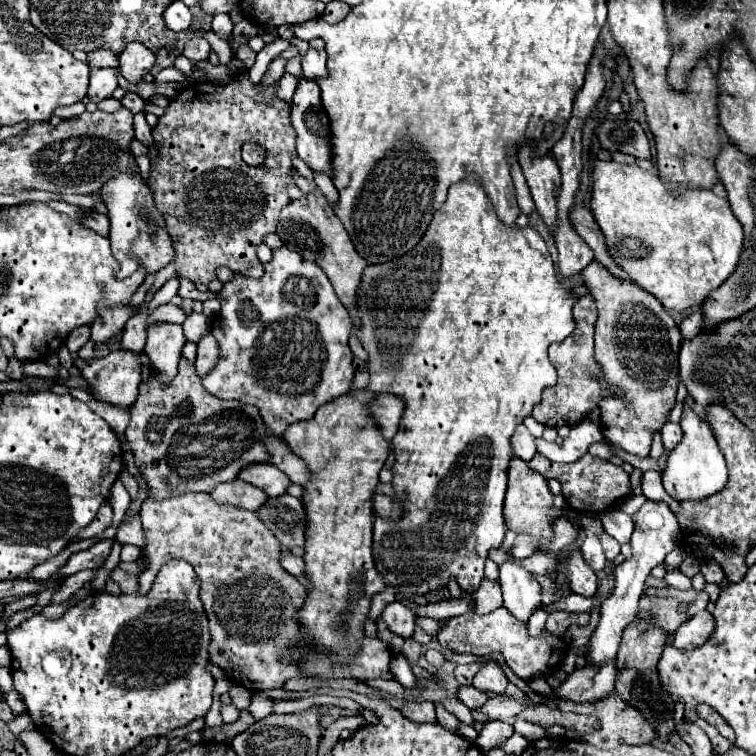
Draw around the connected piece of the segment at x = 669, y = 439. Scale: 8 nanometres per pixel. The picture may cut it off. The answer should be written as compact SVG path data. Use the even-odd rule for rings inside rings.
M666 423L662 429L662 445L666 451L672 451L682 441L682 429L678 423Z

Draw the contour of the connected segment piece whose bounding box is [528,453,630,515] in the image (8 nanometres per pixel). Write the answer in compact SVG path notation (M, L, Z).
M536 453L528 465L530 465L530 469L544 475L546 479L556 479L562 483L564 499L574 511L586 511L586 513L600 515L600 513L606 513L608 509L616 507L616 503L620 503L620 499L624 499L630 493L630 475L622 467L618 467L610 461L592 457L588 453L574 463L554 463L554 461L546 459L544 455Z

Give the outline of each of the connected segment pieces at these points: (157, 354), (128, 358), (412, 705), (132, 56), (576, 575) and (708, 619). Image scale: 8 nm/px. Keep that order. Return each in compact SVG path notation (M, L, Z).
M152 325L148 329L148 341L144 347L144 353L150 359L150 367L158 373L160 383L168 385L172 377L178 373L178 361L180 351L184 347L186 339L180 325Z
M112 351L106 357L100 359L78 359L76 365L82 373L82 377L88 383L88 391L92 393L94 399L116 405L116 407L132 407L136 397L138 397L138 379L140 379L140 357L142 353L132 353L132 351Z
M406 702L400 712L408 719L418 723L437 723L435 706L432 702Z
M130 43L122 55L120 55L120 67L122 75L128 83L140 83L146 73L150 73L156 57L150 49L146 49L142 43Z
M574 551L568 559L568 575L570 575L570 587L574 593L582 597L592 597L598 589L598 577L592 571L592 567L582 559L580 551Z
M702 611L678 629L678 633L672 637L672 645L676 649L684 649L684 651L696 649L696 647L704 645L712 633L714 633L714 617L710 611Z

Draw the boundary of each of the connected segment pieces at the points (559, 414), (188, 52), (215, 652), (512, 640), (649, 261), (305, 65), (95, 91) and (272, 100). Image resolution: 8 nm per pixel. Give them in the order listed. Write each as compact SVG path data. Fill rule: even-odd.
M590 295L576 301L574 321L576 321L574 333L566 337L562 343L550 345L550 361L558 373L558 381L554 387L544 389L542 403L532 413L532 417L538 423L544 423L548 427L562 427L562 425L572 427L578 421L582 421L592 409L596 409L602 397L608 397L608 391L602 389L602 381L598 381L598 377L602 377L602 371L594 361L596 309L594 309L594 299Z
M192 37L188 43L186 43L186 47L184 47L184 51L182 51L182 55L188 59L188 61L204 61L204 59L208 59L208 53L210 53L210 45L208 45L208 41L204 39L204 37Z
M186 493L182 497L152 501L146 499L140 509L142 527L146 533L148 567L138 577L140 595L148 595L160 567L170 559L188 561L200 579L200 599L210 621L208 657L214 665L226 671L232 683L240 683L248 691L280 689L290 677L322 677L322 679L392 679L388 645L380 639L362 639L362 651L356 655L356 665L336 665L332 655L302 649L306 661L298 667L288 667L276 661L280 651L300 647L300 625L294 623L294 613L304 605L308 589L296 577L280 569L278 539L254 517L252 511L216 503L208 493Z
M504 607L482 617L472 611L460 617L452 617L446 627L436 635L436 639L444 649L452 649L454 653L470 653L476 657L488 657L498 653L502 655L506 667L522 681L530 681L548 673L566 655L566 643L560 637L550 635L548 631L544 631L540 637L530 637L526 625L514 621L514 617Z
M596 161L592 181L590 209L606 239L612 261L644 291L652 293L666 309L684 311L700 305L712 289L726 281L734 265L738 265L742 251L742 225L738 225L726 199L702 189L680 189L680 195L676 197L666 189L658 175L650 175L638 165L622 165L614 161Z
M308 49L306 55L302 55L302 69L306 79L318 79L326 77L326 51L324 49Z
M92 69L90 71L90 85L88 85L88 99L100 103L102 99L112 97L114 89L118 87L116 69Z
M238 73L230 83L226 85L220 85L220 83L194 83L190 85L188 89L180 91L180 95L166 107L166 113L160 117L158 125L152 129L152 135L154 135L154 143L158 147L158 155L156 159L152 161L150 165L150 177L148 177L148 185L152 187L154 191L154 197L156 197L156 205L158 205L158 211L164 215L166 219L166 227L168 227L168 233L174 241L174 249L176 249L176 263L178 263L178 277L184 277L184 279L190 279L192 283L204 283L208 285L212 279L216 279L216 269L218 267L228 267L244 277L262 277L264 273L264 265L260 263L260 259L256 257L256 245L262 243L262 237L268 235L268 233L274 233L276 231L276 225L278 225L278 213L280 209L290 203L290 197L286 193L286 185L292 179L292 159L296 157L296 133L294 129L290 127L290 105L282 99L278 99L274 95L274 87L272 85L270 89L260 89L260 85L252 85L248 75L246 73ZM244 143L260 143L264 147L264 153L266 153L266 159L262 165L258 167L248 167L242 157L240 157L240 149Z

